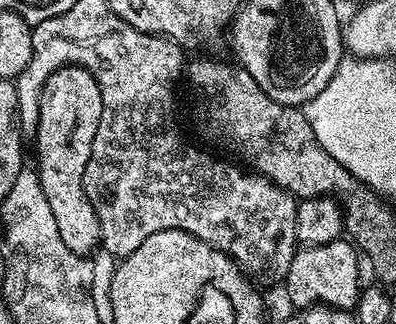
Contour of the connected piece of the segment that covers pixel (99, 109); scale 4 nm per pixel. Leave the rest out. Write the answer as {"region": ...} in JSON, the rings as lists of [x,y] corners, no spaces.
{"region":[[[61,68],[42,84],[42,96],[38,99],[38,128],[32,137],[32,143],[38,147],[38,164],[36,171],[40,178],[40,186],[44,190],[44,198],[48,198],[48,206],[52,206],[52,215],[56,218],[56,230],[60,230],[60,239],[72,250],[72,254],[86,258],[99,251],[102,243],[100,218],[92,206],[86,193],[84,177],[88,174],[96,155],[94,141],[98,134],[100,118],[104,111],[104,101],[100,94],[100,86],[96,78],[87,68]]]}

